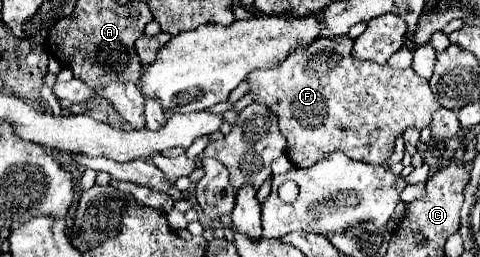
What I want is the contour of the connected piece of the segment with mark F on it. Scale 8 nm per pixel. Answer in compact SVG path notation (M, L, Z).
M337 35L333 39L317 39L313 45L295 49L281 65L273 69L259 69L249 73L245 79L249 83L249 93L255 103L269 107L279 119L279 131L287 139L287 157L297 167L315 165L321 157L331 151L341 151L351 159L383 165L393 153L395 139L405 133L407 127L423 129L431 123L433 113L441 107L437 105L429 83L413 69L391 69L389 65L359 61L351 55L353 39L347 35Z

